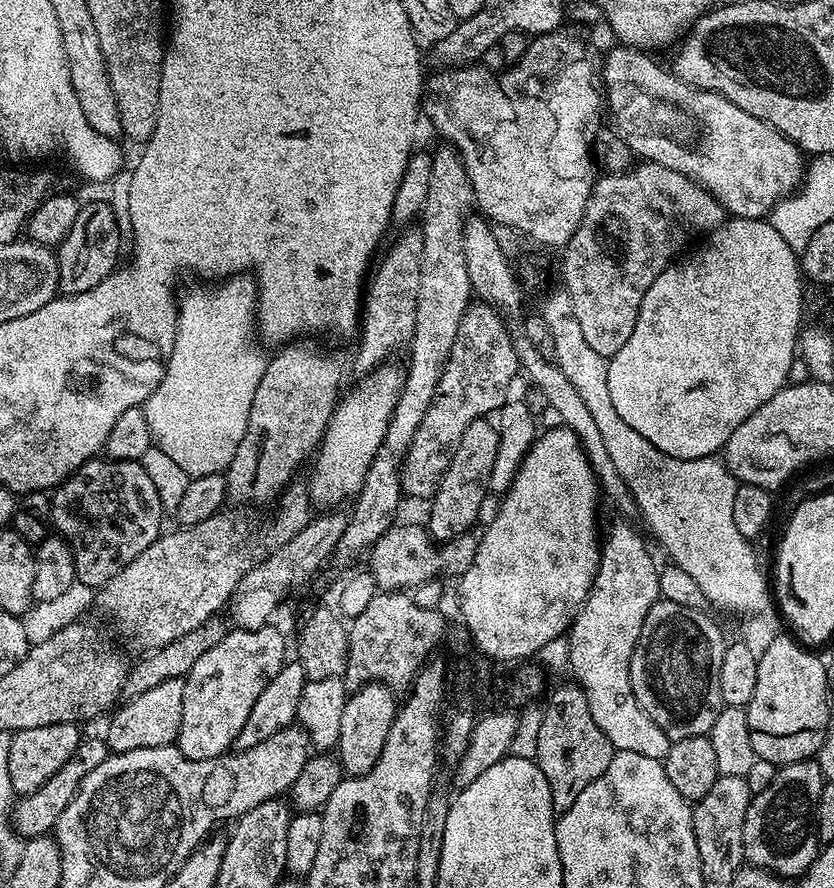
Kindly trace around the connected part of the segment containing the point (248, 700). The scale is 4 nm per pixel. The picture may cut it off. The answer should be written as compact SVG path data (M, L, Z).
M273 626L256 630L229 630L218 646L206 650L184 677L182 690L182 726L175 747L191 760L205 760L225 755L235 745L238 730L246 726L250 709L258 694L270 686L270 678L286 663L284 636Z

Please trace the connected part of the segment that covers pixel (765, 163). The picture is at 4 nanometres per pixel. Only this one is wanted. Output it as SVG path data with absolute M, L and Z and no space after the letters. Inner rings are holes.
M627 46L615 47L609 50L604 68L602 64L602 92L606 97L607 111L609 108L616 119L614 131L637 157L689 176L724 207L725 213L741 220L767 217L779 200L784 200L800 187L806 171L806 156L793 140L762 122L762 118L746 114L746 110L734 106L730 98L682 82L675 71L668 69L667 72L662 65L655 64L649 53Z

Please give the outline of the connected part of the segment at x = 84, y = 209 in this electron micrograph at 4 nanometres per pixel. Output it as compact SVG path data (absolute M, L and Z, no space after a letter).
M107 199L81 203L78 218L70 226L70 234L58 246L56 261L60 267L60 292L64 296L77 296L86 290L94 290L118 267L120 256L120 232L122 226L116 221L116 211Z

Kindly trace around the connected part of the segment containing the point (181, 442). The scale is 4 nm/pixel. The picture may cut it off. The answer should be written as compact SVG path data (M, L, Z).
M241 274L219 282L183 289L178 300L176 337L158 390L142 406L153 446L139 460L161 496L164 510L175 510L188 481L202 474L221 474L230 466L246 422L254 390L268 360L256 345L256 281Z

